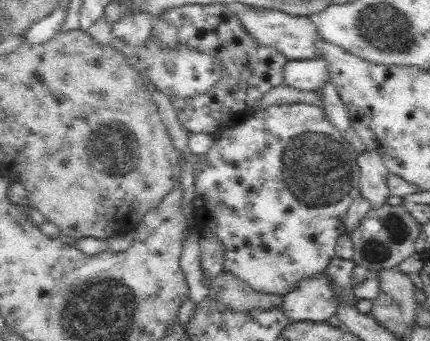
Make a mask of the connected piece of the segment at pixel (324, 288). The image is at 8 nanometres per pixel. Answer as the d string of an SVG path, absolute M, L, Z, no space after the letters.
M328 270L300 276L298 282L283 295L283 308L294 321L328 321L346 303L357 309L358 299L353 295L347 300Z

